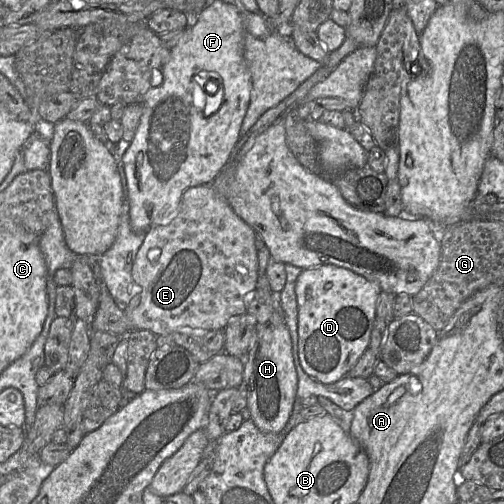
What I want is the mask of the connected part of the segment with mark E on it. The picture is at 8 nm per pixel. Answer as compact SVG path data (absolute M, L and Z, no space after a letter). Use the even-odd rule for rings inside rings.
M347 36L337 50L329 53L321 68L277 106L268 109L260 116L249 131L238 140L230 154L229 161L211 183L188 188L183 193L171 221L165 225L156 225L146 232L132 266L132 286L130 288L130 301L140 294L140 303L134 308L128 304L124 310L131 330L144 329L158 336L175 331L224 329L232 317L247 311L248 300L257 288L258 263L255 231L234 212L225 199L234 182L236 167L252 147L258 135L294 111L308 91L316 83L323 81L346 56L357 48L359 48L357 42Z

